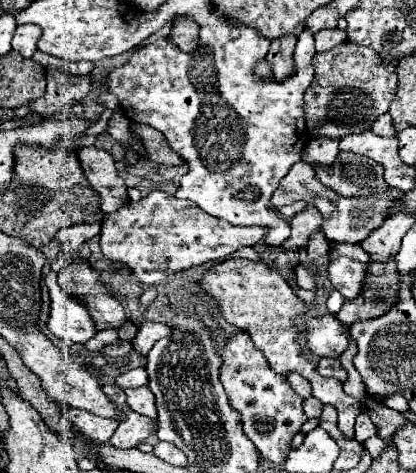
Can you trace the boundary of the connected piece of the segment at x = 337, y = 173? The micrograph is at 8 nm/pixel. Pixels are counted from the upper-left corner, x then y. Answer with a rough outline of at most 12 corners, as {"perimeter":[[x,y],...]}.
{"perimeter":[[344,153],[316,177],[340,195],[386,191],[382,165]]}

